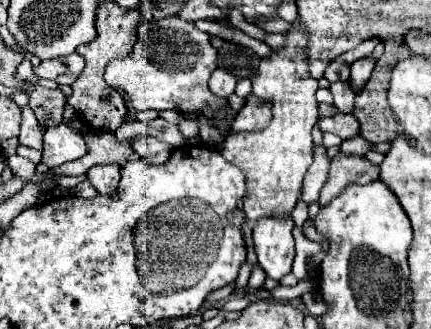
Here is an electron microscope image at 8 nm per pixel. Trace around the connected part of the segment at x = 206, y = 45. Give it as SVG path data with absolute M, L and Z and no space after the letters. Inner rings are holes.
M172 16L172 18L154 20L154 22L142 22L142 26L138 30L136 46L132 48L132 52L124 60L112 60L106 66L104 80L112 88L122 90L138 112L148 110L148 108L176 110L176 112L200 112L204 108L204 104L210 104L214 110L218 110L218 108L226 106L226 100L216 100L216 96L212 96L212 92L208 90L208 78L210 78L210 72L216 68L216 64L218 64L216 50L210 44L210 36L206 32L200 32L194 26L194 22ZM172 60L198 60L198 62L194 66L188 66L188 68L176 68L176 66L172 66Z

